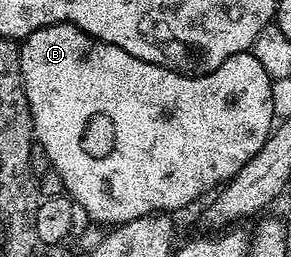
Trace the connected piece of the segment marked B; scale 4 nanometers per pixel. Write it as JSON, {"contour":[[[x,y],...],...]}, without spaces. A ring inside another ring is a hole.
{"contour":[[[59,22],[41,30],[35,30],[30,37],[19,43],[18,49],[24,91],[32,113],[32,133],[35,141],[42,144],[46,156],[52,161],[52,169],[58,172],[58,176],[62,176],[67,197],[71,198],[83,213],[85,210],[94,221],[101,222],[96,224],[104,228],[115,228],[130,220],[138,220],[147,214],[168,214],[173,212],[172,210],[180,210],[183,206],[190,205],[192,201],[203,199],[209,192],[215,191],[221,184],[230,181],[259,152],[262,144],[266,144],[268,135],[274,129],[271,106],[271,86],[274,79],[268,75],[266,68],[262,68],[262,64],[258,64],[258,60],[250,52],[230,56],[218,68],[197,73],[197,78],[191,78],[188,72],[138,60],[138,56],[130,56],[130,52],[122,52],[122,48],[114,44],[106,44],[102,40],[92,38],[68,22]],[[184,118],[212,118],[212,158],[228,158],[228,174],[224,174],[224,162],[220,162],[220,174],[216,174],[216,178],[208,182],[208,190],[205,186],[200,186],[200,190],[192,186],[192,182],[196,182],[196,174],[204,174],[204,158],[184,158]]]}

